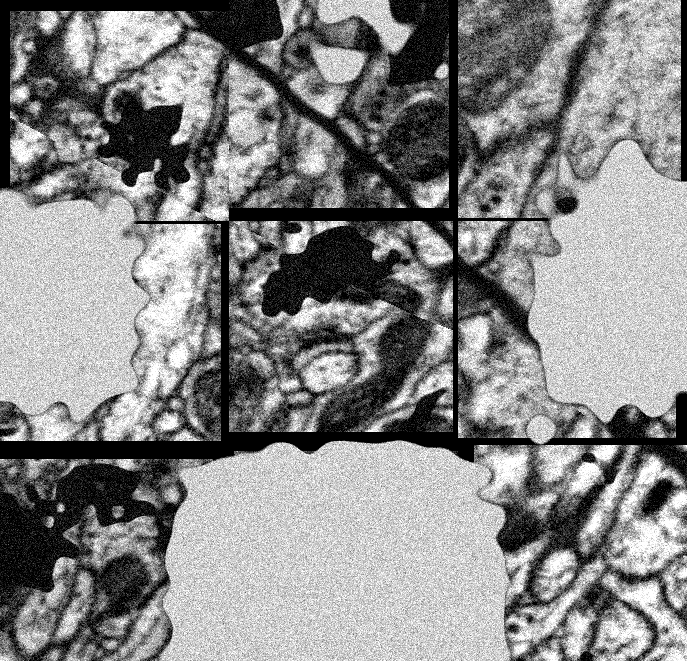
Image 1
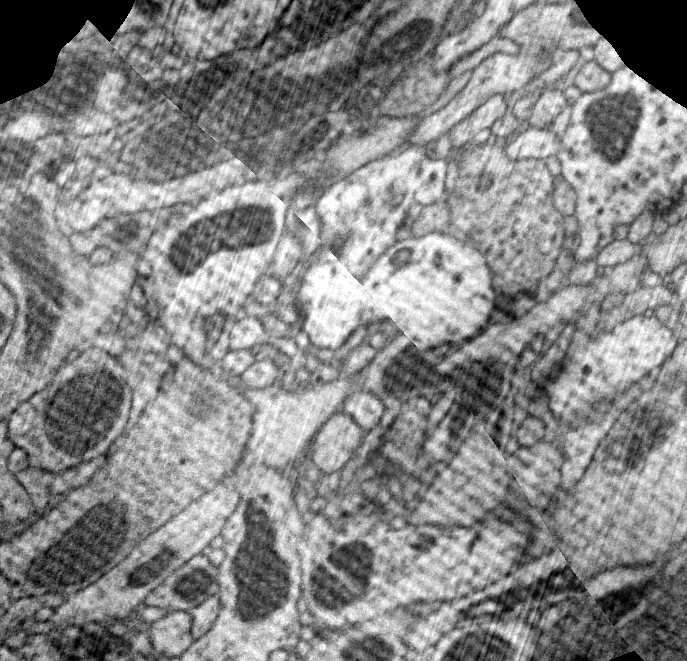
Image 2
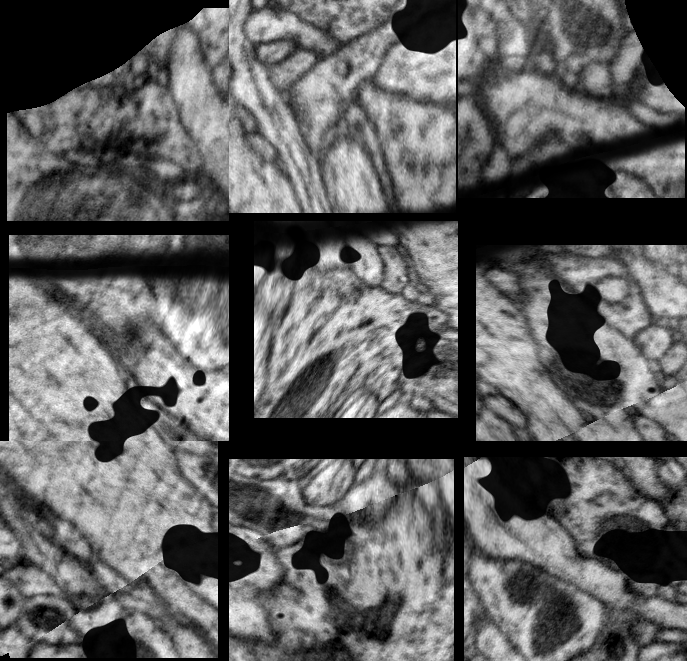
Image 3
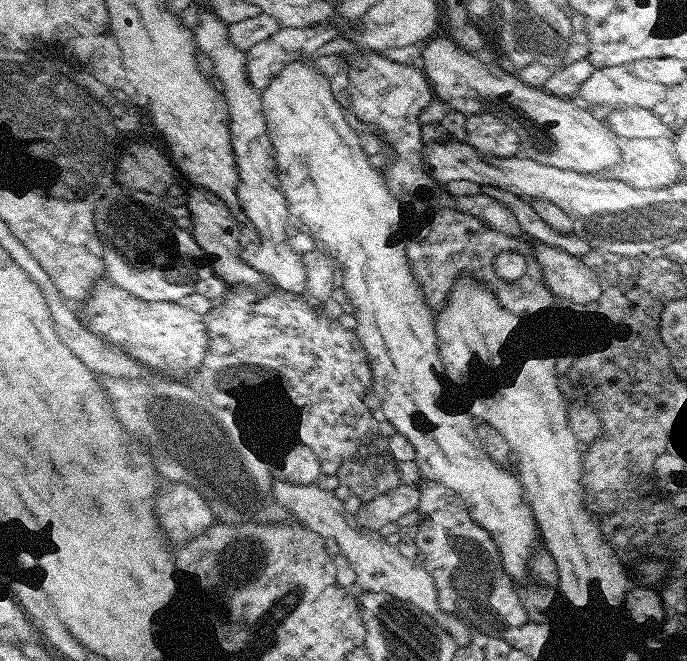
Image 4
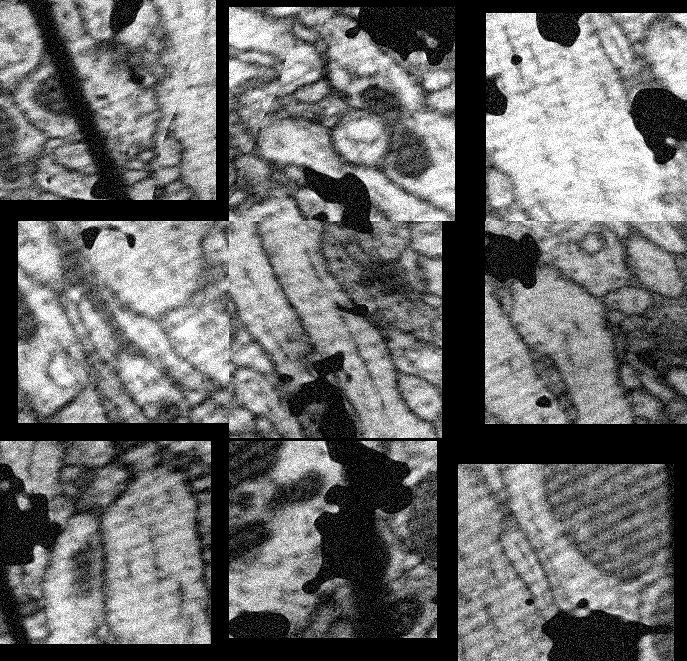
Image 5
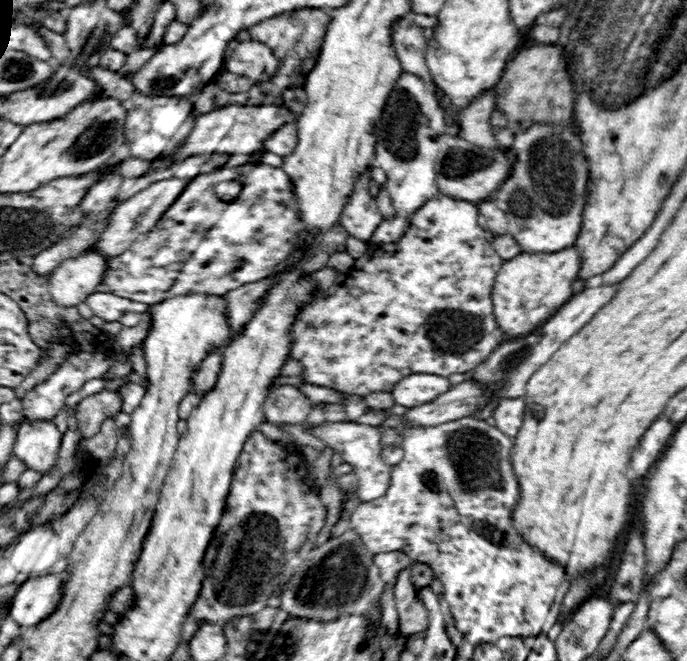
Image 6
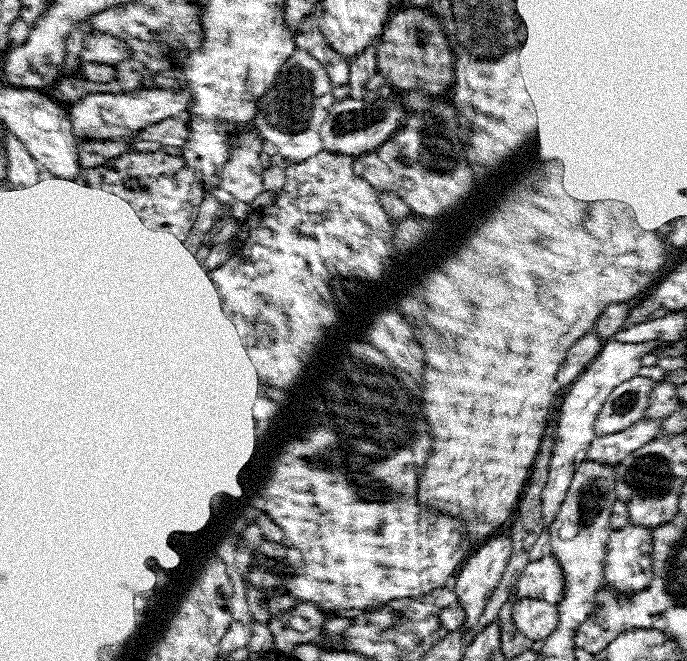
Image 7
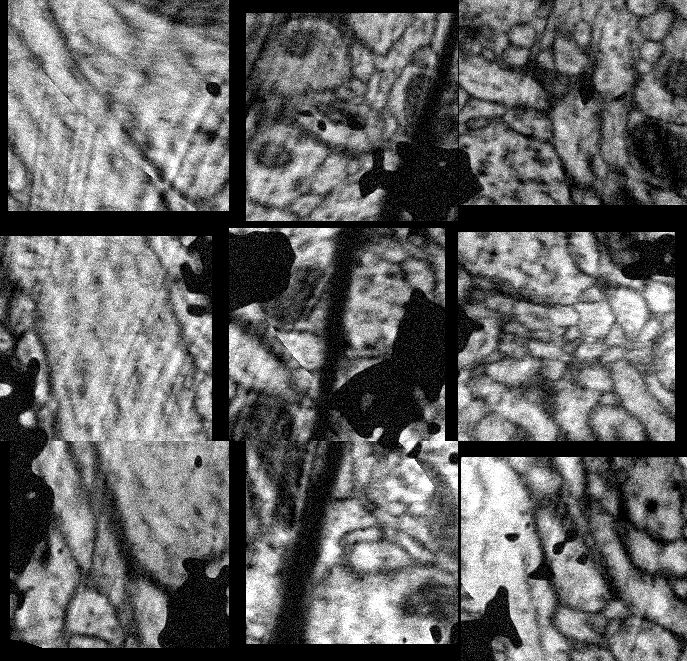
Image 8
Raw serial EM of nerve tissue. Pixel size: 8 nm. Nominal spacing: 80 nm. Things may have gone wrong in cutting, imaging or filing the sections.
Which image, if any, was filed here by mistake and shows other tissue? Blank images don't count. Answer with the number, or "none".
2

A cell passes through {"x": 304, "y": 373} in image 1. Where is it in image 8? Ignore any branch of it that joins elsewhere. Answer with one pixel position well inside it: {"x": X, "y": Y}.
{"x": 305, "y": 351}

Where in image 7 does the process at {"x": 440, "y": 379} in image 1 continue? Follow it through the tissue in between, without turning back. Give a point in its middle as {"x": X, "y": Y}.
{"x": 393, "y": 339}

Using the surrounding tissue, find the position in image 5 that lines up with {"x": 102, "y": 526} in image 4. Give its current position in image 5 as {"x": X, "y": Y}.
{"x": 626, "y": 209}

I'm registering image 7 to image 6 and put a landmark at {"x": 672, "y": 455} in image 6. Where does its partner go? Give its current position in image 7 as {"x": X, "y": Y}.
{"x": 590, "y": 377}

